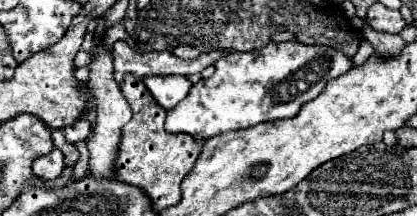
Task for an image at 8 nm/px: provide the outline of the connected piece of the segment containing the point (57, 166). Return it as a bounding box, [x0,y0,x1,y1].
[32,149,64,181]

